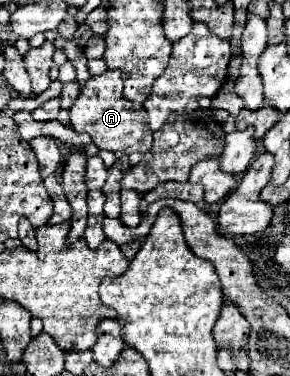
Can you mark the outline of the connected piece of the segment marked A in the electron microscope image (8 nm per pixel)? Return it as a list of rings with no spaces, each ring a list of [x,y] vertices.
[[[105,71],[103,75],[91,77],[87,85],[81,89],[69,113],[71,113],[71,127],[77,133],[89,133],[91,141],[99,149],[113,151],[115,157],[127,155],[129,165],[137,165],[143,159],[143,155],[151,149],[153,131],[147,125],[147,111],[133,109],[131,101],[123,97],[121,71]]]

